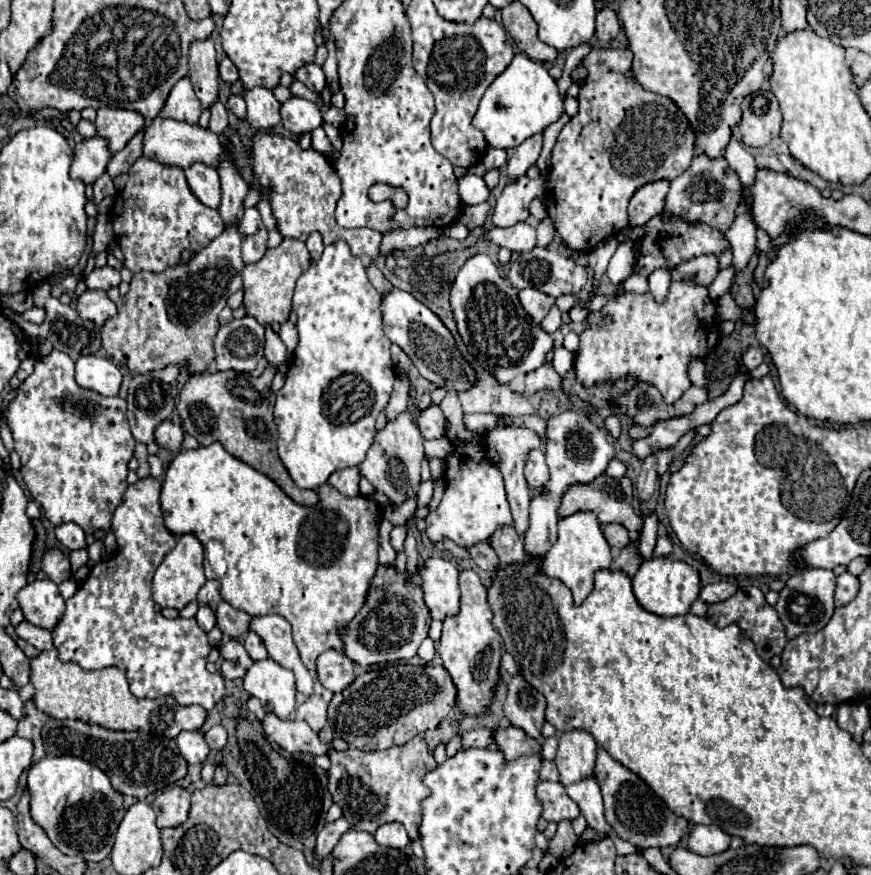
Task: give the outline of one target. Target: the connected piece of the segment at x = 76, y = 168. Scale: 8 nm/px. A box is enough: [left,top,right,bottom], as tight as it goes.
[71,137,111,183]

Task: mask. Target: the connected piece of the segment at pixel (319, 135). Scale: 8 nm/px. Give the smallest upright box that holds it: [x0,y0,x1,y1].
[311,126,340,161]

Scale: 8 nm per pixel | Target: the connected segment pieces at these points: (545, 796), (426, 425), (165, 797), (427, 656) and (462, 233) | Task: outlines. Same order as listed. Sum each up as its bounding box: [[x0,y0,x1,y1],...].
[[537,781,581,821],[415,403,447,439],[153,785,189,829],[417,637,435,663],[444,222,470,240]]

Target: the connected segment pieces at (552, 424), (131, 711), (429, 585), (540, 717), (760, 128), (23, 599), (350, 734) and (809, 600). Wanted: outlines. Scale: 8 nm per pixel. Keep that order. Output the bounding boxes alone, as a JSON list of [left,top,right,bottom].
[[525,409,615,555],[31,649,207,737],[423,557,459,621],[503,675,545,739],[739,89,783,147],[17,579,65,631],[329,665,455,751],[775,569,835,639]]

